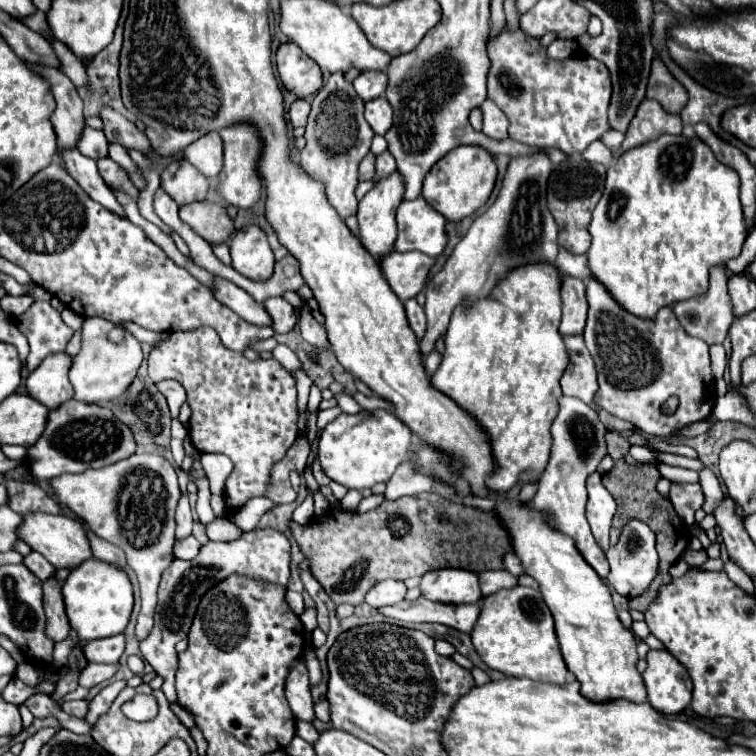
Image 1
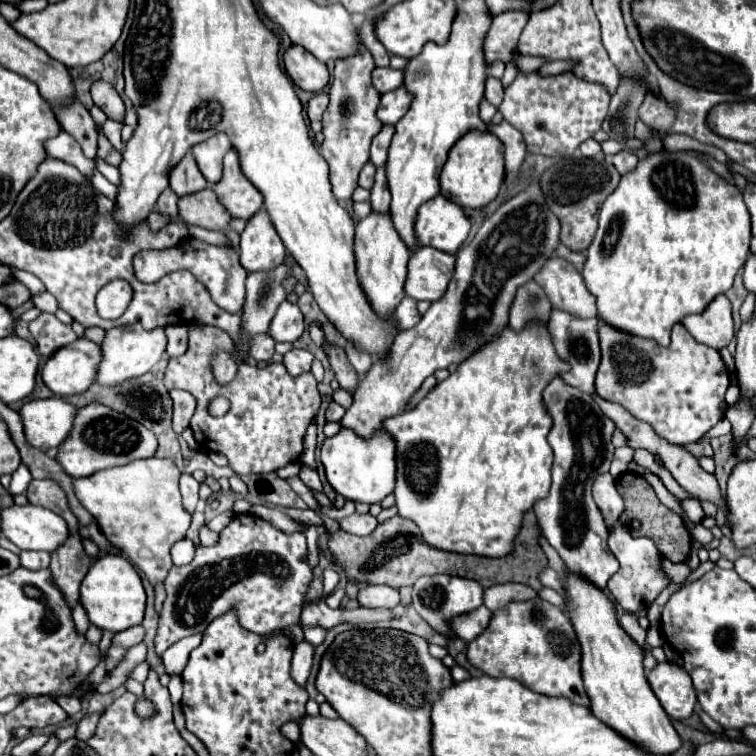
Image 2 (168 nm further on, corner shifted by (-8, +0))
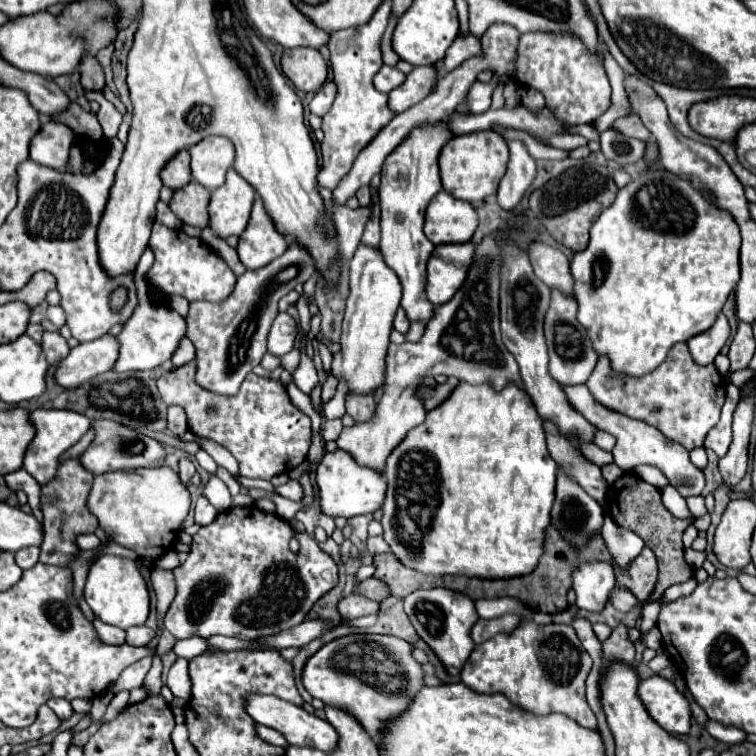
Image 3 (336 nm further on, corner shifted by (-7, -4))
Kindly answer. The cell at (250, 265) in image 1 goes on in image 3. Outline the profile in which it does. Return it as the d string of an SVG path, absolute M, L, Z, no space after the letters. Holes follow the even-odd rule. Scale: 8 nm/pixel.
M256 197L248 227L238 241L238 257L246 269L258 269L282 255L288 247L288 239L276 229L272 217L266 213L262 199Z

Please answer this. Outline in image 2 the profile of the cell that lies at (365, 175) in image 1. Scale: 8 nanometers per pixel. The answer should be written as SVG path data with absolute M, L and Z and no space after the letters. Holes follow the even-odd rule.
M365 163L365 167L361 169L361 175L359 175L359 185L365 187L365 189L371 189L373 187L373 177L375 177L375 167L373 163Z

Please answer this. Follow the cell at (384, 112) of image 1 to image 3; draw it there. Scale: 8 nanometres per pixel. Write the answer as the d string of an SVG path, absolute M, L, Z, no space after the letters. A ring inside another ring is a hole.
M414 67L406 75L406 81L394 91L390 91L390 101L388 101L390 109L394 113L402 113L412 105L420 103L426 95L430 95L436 81L438 81L436 67Z

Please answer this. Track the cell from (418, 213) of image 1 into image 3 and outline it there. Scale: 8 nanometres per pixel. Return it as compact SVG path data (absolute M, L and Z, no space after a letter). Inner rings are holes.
M444 189L434 195L426 209L424 231L434 243L466 243L478 227L478 215L472 203L448 195Z

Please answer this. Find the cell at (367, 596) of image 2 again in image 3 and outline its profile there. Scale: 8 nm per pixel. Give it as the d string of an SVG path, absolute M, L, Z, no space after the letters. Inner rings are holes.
M352 593L352 595L338 601L338 613L342 619L354 619L354 617L378 613L378 607L380 605L376 601L370 601L358 593Z

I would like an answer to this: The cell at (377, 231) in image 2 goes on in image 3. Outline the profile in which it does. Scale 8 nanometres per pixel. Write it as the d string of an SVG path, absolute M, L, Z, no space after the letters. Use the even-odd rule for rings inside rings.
M358 245L352 261L350 261L350 297L346 301L346 313L342 321L342 335L340 335L340 351L332 359L332 375L340 381L346 381L348 393L352 395L374 395L378 387L384 385L386 375L386 351L390 345L390 331L396 309L400 307L402 289L398 287L398 277L390 267L386 267L382 253L378 249Z

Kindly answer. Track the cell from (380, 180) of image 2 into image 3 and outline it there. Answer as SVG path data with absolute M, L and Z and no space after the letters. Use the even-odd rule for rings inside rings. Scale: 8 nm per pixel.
M378 205L372 209L372 217L370 221L366 223L366 229L364 229L364 235L362 235L362 245L368 245L368 247L380 247L380 215L378 215Z

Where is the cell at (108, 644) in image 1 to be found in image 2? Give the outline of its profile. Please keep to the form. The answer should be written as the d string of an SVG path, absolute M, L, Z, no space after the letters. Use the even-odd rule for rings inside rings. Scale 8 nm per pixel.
M137 625L137 627L131 627L131 629L125 629L125 631L117 633L113 637L113 645L123 647L123 649L129 649L129 647L141 643L143 641L143 635L145 635L145 629L141 625Z

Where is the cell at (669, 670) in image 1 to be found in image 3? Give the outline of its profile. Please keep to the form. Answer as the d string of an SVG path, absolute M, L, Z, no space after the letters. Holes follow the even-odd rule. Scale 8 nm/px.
M660 675L640 681L638 697L644 703L648 715L670 735L686 735L690 731L690 707L688 699Z

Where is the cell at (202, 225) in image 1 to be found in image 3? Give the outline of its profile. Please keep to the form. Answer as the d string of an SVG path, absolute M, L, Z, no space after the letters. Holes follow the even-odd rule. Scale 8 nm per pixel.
M190 181L188 185L174 189L174 195L170 199L172 213L186 225L194 227L206 227L206 203L210 199L210 191L202 187L196 181Z

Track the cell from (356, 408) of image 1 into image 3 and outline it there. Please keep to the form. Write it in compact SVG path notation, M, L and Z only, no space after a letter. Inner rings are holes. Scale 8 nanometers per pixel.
M460 383L458 391L442 403L442 407L436 407L426 415L426 421L418 425L410 435L398 445L388 459L386 465L386 499L382 505L382 529L384 529L384 541L388 543L392 555L404 565L424 575L464 575L464 577L478 577L478 579L510 579L510 577L522 577L536 569L538 559L542 557L542 545L544 545L544 531L550 525L550 509L554 503L554 485L556 485L556 463L550 459L550 453L546 449L546 435L542 433L542 419L536 413L534 405L522 391L516 387L506 387L506 391L496 393L490 391L490 387L474 387L468 383Z

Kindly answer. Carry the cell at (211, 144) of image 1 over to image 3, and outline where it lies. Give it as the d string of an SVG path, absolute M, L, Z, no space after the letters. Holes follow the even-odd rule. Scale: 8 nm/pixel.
M206 137L190 147L192 177L206 189L218 189L224 183L226 171L234 163L234 147L228 139Z

